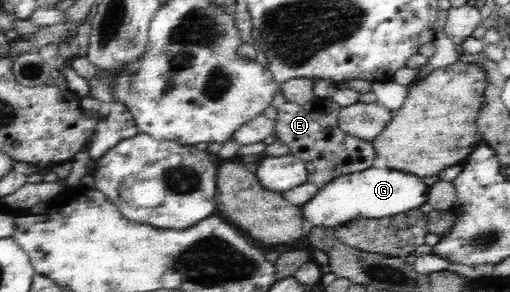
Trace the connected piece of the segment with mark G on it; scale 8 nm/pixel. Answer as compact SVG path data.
M367 168L366 171L340 176L320 189L312 200L301 206L304 220L312 226L336 229L356 217L394 216L426 203L430 188L418 177L396 169Z

